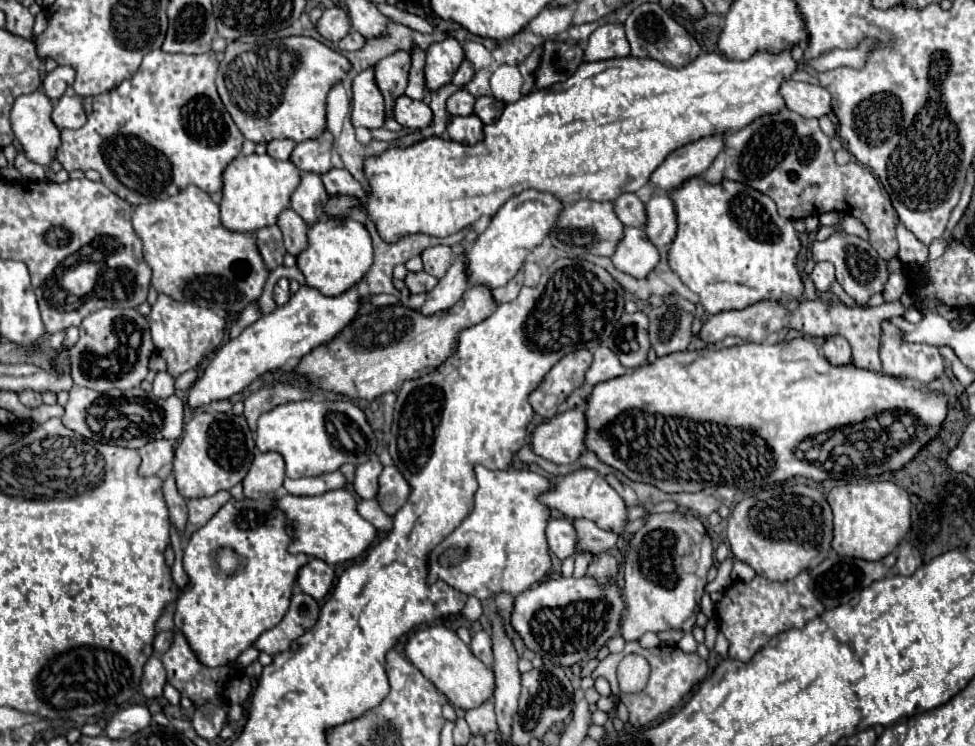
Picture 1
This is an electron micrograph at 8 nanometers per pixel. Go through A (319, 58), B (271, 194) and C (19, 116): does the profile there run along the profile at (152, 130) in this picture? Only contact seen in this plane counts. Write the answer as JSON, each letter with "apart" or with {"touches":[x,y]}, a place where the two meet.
{"A":{"touches":[223,103]},"B":{"touches":[225,169]},"C":{"touches":[58,145]}}

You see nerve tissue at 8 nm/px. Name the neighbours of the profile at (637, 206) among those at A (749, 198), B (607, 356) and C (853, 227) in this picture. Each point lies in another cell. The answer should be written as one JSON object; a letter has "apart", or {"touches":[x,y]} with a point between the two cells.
{"A":"apart","B":"apart","C":"apart"}

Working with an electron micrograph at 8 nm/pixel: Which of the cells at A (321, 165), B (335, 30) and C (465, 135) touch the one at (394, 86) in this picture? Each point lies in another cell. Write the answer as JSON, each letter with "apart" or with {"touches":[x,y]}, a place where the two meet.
{"A":"apart","B":"apart","C":"apart"}

